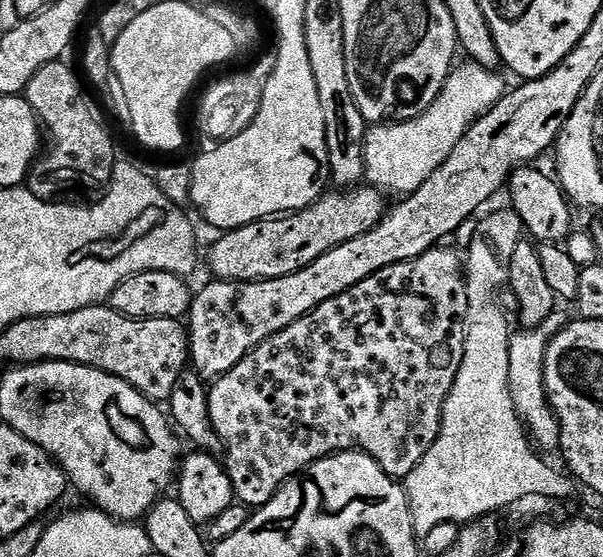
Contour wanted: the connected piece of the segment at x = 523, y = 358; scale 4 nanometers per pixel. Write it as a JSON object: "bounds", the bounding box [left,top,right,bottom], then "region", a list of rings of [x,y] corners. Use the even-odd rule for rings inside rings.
{"bounds":[510,309,570,452],"region":[[[557,309],[550,313],[550,317],[546,317],[546,321],[542,321],[542,325],[517,330],[510,341],[510,393],[520,415],[520,422],[541,452],[555,452],[560,446],[560,422],[546,393],[544,362],[552,339],[569,322],[570,316],[563,309]]]}

